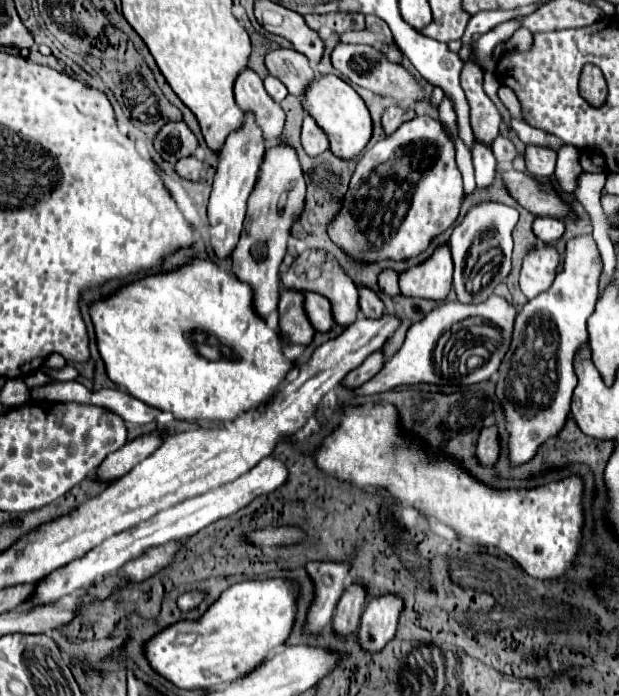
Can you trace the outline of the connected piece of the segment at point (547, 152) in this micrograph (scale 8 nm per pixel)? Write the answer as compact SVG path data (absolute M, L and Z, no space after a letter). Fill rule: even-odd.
M527 144L527 156L525 164L527 170L539 176L551 176L555 170L555 160L557 152L547 148L547 146L537 146L537 144Z

